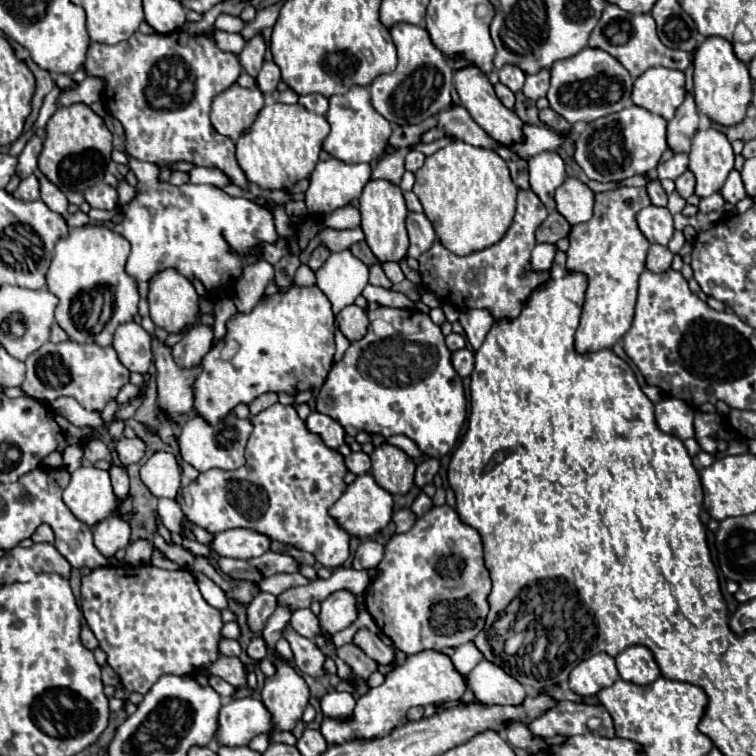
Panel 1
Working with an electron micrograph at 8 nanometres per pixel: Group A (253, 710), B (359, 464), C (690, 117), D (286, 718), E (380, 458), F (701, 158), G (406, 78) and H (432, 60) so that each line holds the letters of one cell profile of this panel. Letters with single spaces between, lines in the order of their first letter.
A
B
C
D
E
F
G H

